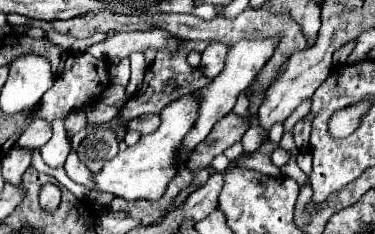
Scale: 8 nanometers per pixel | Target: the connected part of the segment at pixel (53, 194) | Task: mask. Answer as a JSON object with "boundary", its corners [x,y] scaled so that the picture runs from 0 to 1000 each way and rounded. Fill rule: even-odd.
{"boundary":[[[125,782],[125,808],[104,816],[104,876],[115,902],[141,910],[163,868],[163,808],[141,782]]]}

